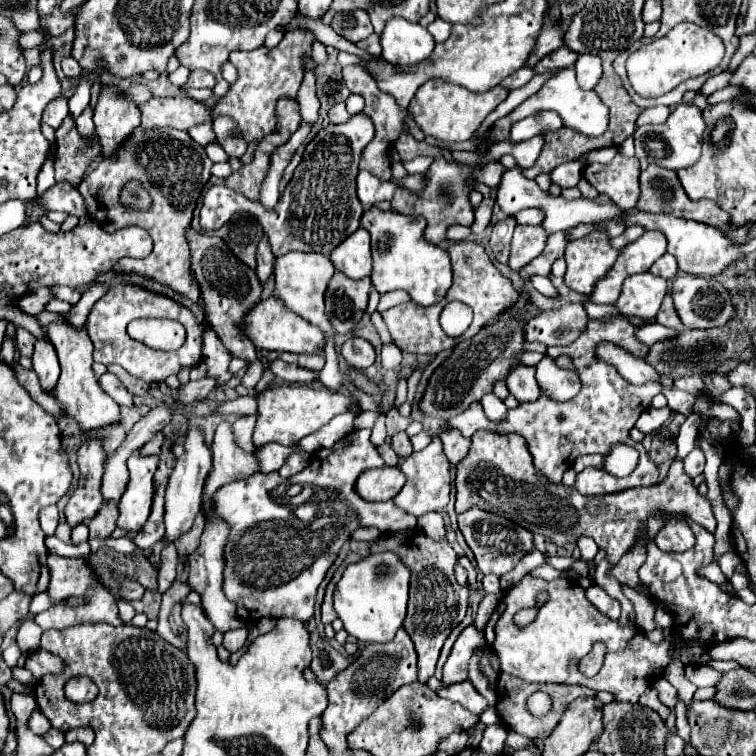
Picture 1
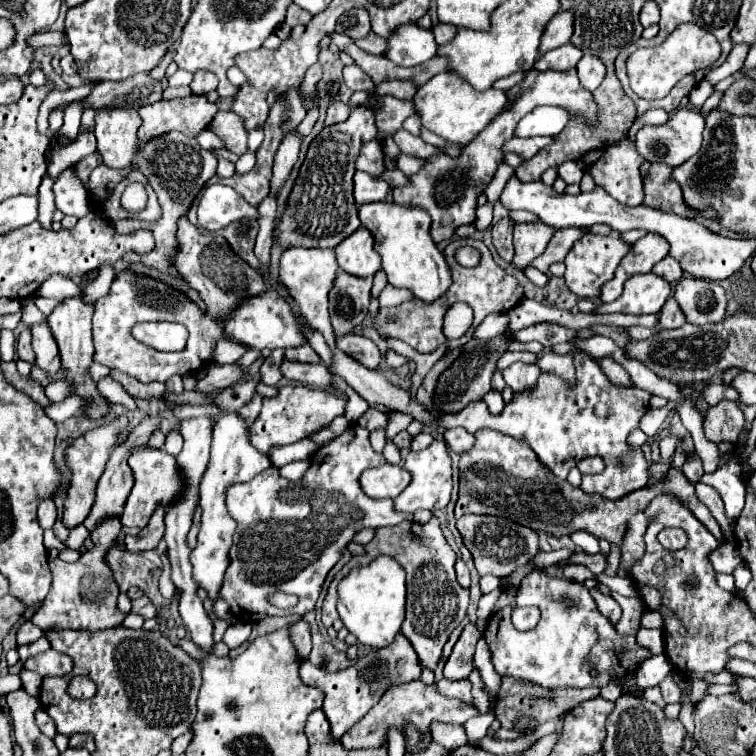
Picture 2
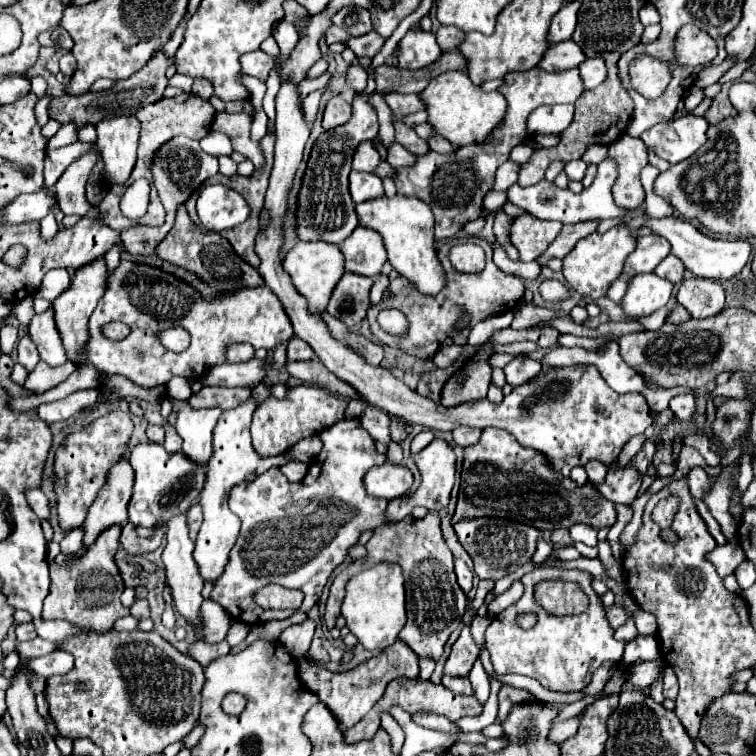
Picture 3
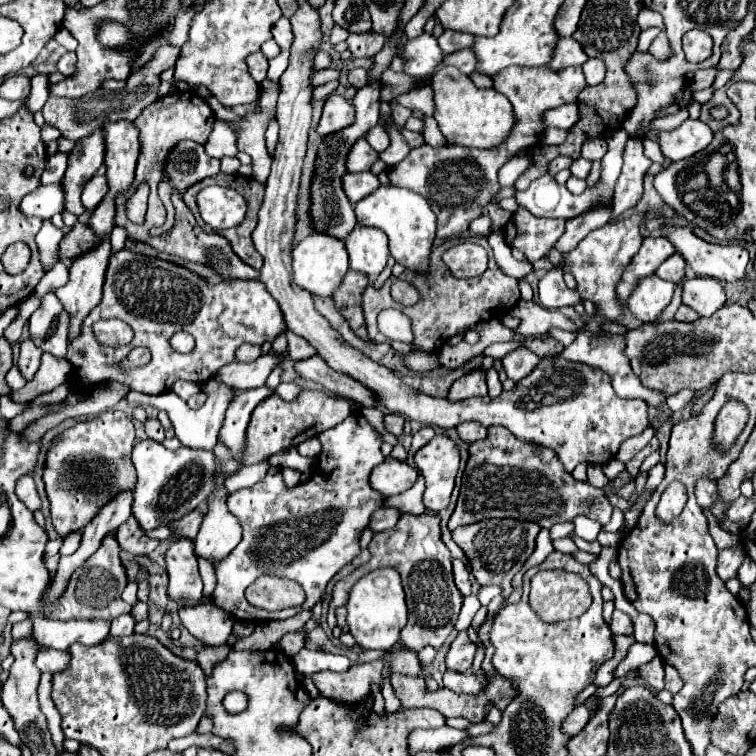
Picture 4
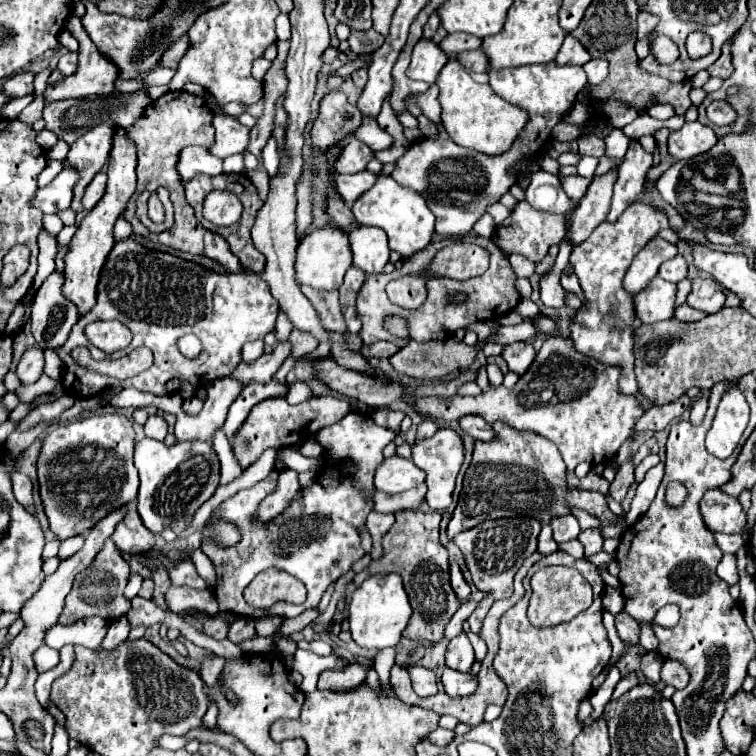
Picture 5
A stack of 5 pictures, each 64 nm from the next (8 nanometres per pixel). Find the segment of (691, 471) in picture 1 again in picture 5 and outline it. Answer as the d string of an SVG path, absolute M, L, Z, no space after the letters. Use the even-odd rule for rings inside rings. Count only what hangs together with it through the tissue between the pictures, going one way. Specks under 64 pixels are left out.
M708 490L700 500L700 514L708 530L724 534L742 534L746 512L740 502L722 490Z

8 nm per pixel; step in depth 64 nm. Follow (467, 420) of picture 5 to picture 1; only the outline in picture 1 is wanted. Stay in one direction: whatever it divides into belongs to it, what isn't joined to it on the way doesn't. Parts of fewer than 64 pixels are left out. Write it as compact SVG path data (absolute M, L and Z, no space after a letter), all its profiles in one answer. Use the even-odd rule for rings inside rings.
M450 428L448 432L442 432L440 434L440 440L444 444L444 454L448 456L450 464L456 466L466 454L468 454L468 448L470 448L470 438L464 438L460 434L460 430L454 430Z

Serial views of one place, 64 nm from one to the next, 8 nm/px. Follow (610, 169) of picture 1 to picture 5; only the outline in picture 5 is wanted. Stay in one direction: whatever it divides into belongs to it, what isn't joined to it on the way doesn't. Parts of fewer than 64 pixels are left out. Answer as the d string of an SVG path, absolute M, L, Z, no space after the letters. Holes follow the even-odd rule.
M632 140L622 166L618 168L618 180L614 184L614 196L610 212L606 216L608 222L616 222L618 216L624 212L624 208L640 196L646 172L650 168L652 168L652 154L648 154L638 140Z

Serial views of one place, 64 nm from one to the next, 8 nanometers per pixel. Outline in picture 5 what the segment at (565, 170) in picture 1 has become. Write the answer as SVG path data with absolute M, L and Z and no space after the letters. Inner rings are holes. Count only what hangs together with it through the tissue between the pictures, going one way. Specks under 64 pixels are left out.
M584 156L580 162L578 162L578 174L586 176L586 178L592 178L596 168L598 168L598 158L596 156Z

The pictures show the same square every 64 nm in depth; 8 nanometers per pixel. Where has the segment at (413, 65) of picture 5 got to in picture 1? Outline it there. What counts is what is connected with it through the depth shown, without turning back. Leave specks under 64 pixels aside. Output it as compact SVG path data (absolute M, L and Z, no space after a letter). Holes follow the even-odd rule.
M404 18L388 20L380 42L382 58L390 64L400 66L412 66L426 60L436 46L426 28L422 28L420 24L412 24Z

